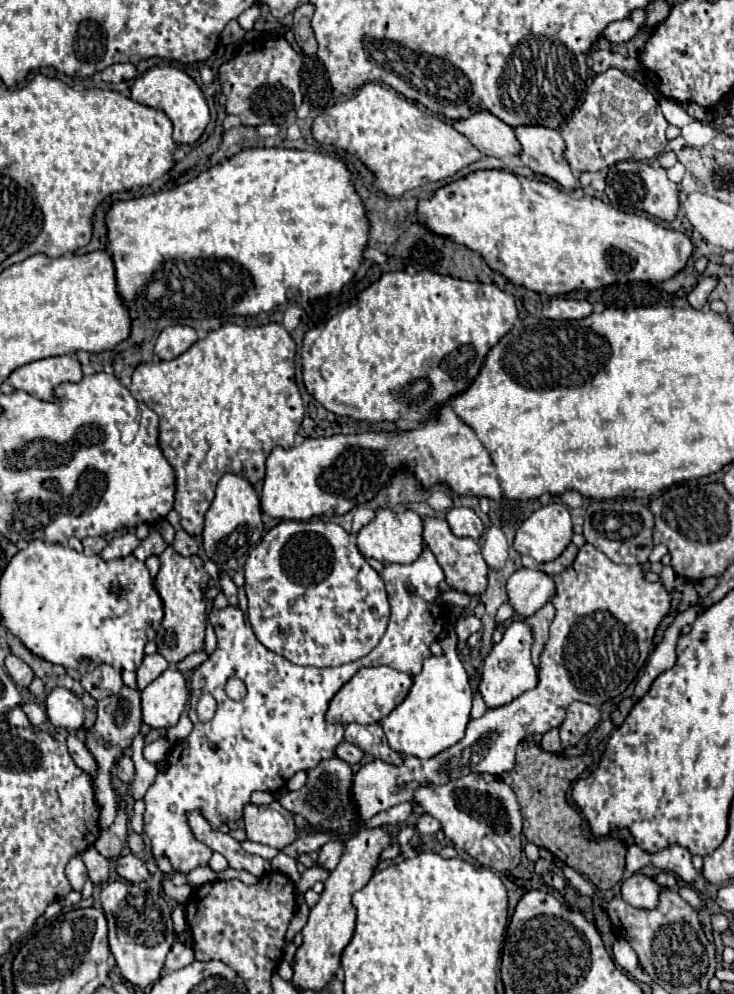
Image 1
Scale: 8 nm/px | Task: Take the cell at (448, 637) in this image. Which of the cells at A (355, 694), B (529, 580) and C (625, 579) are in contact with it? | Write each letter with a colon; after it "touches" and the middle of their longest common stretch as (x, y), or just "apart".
A: touches (398, 704)
B: apart
C: touches (443, 750)

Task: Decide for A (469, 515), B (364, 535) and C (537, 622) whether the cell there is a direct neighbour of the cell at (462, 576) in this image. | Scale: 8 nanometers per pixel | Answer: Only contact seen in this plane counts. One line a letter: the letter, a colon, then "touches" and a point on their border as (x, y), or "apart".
A: touches (455, 534)
B: touches (422, 533)
C: apart

